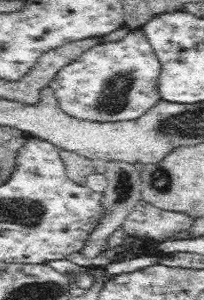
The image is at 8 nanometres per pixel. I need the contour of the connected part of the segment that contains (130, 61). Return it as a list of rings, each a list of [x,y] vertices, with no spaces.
[[[143,27],[130,30],[122,40],[98,43],[97,45],[91,46],[86,52],[83,52],[74,62],[63,66],[55,75],[54,78],[50,81],[49,88],[55,94],[55,97],[58,99],[58,104],[60,108],[70,116],[81,118],[84,120],[93,120],[93,121],[102,121],[102,122],[114,122],[119,120],[130,120],[142,116],[151,106],[154,106],[159,101],[158,94],[158,83],[161,73],[161,64],[158,60],[156,51],[154,47],[150,44],[149,38],[144,33]]]

